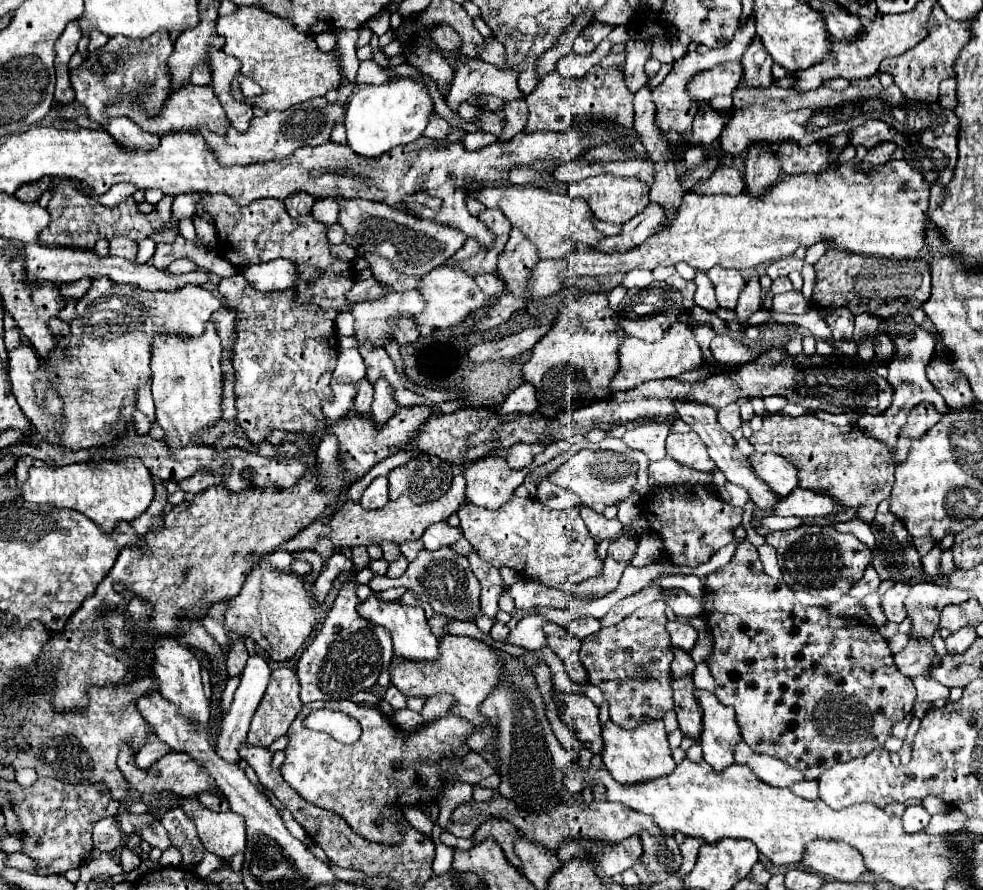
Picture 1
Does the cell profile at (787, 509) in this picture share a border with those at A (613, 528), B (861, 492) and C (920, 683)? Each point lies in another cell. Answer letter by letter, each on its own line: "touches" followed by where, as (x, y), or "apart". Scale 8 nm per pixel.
A: apart
B: touches (822, 492)
C: apart

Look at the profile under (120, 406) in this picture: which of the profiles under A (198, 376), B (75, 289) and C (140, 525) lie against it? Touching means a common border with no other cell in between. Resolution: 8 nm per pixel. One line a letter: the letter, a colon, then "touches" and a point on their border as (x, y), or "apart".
A: touches (170, 335)
B: touches (86, 291)
C: apart

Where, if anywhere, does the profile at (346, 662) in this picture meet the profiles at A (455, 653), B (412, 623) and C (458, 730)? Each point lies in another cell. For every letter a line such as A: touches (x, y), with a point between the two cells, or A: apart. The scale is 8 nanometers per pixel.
A: touches (391, 661)
B: touches (376, 624)
C: touches (325, 700)

